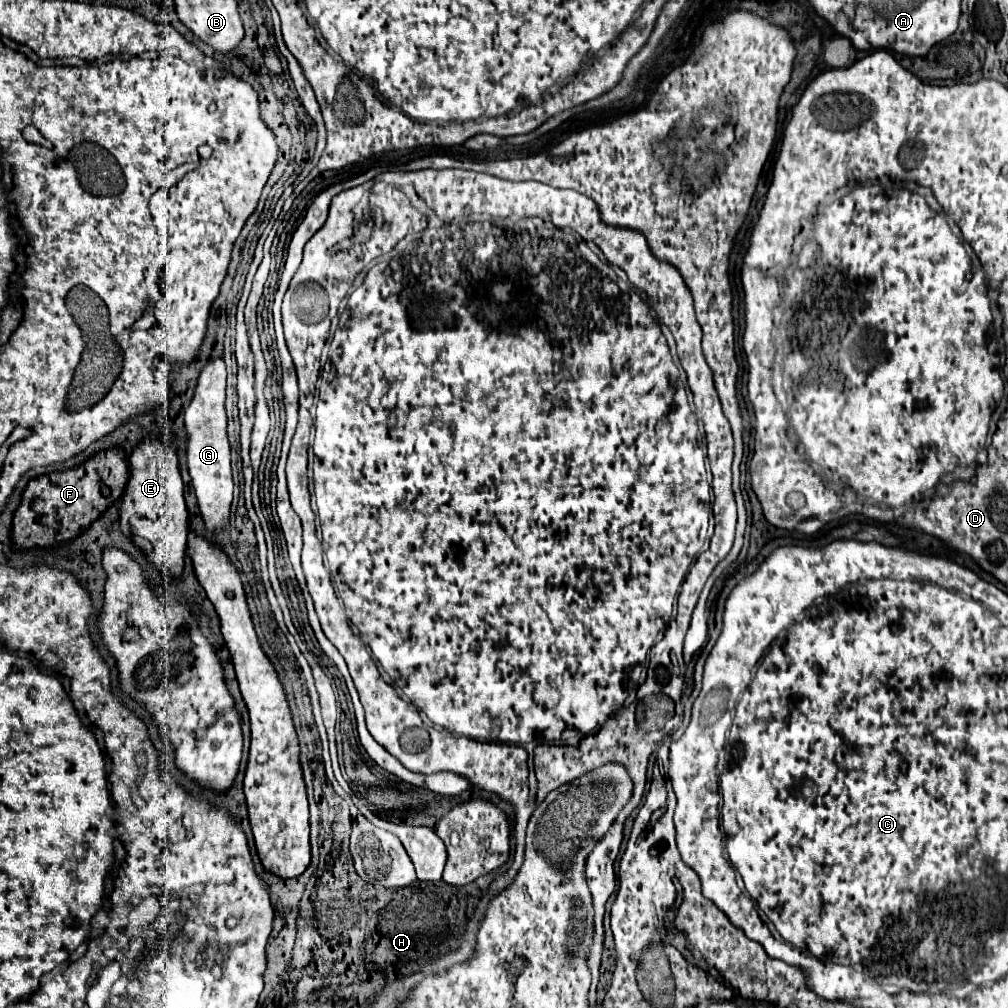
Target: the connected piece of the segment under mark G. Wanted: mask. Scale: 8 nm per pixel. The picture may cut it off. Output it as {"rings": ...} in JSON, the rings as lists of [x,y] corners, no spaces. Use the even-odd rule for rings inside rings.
{"rings":[[[212,359],[202,369],[190,407],[186,409],[188,429],[188,471],[198,497],[198,507],[208,535],[216,538],[226,524],[232,503],[231,448],[228,443],[228,419],[224,411],[226,399],[226,365],[222,359]]]}

